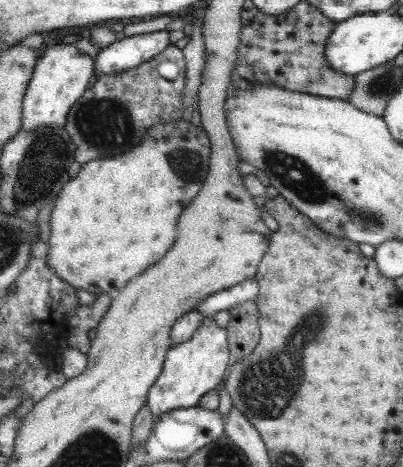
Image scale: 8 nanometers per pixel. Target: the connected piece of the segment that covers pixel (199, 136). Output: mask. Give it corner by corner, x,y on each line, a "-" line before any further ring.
183,119
175,122
164,122
156,124
148,130
145,135
143,144
137,148
120,154
119,156
111,157
109,160
95,160
91,164
85,164
79,178
73,178
59,194
59,200
55,204
55,210
51,214
51,236
49,236
48,264
54,272
57,272
63,280
72,284
79,290
86,290
97,296
103,292
112,294
118,290
125,288
133,279
141,276
146,270
149,270
154,264
157,264
174,246
178,239
178,222
183,211
190,206
191,201
202,190
207,176
210,172
210,156
212,151
211,139
204,127
197,127

